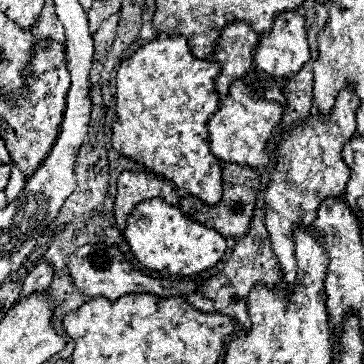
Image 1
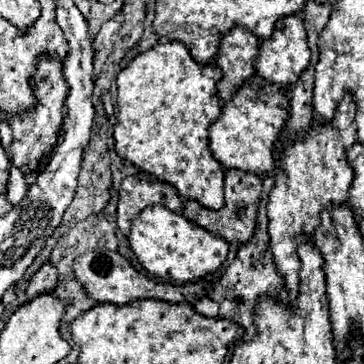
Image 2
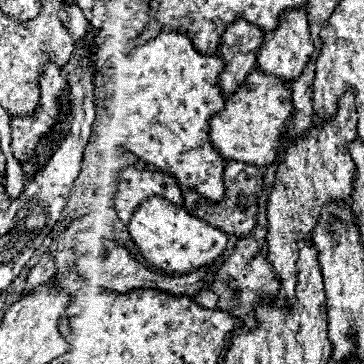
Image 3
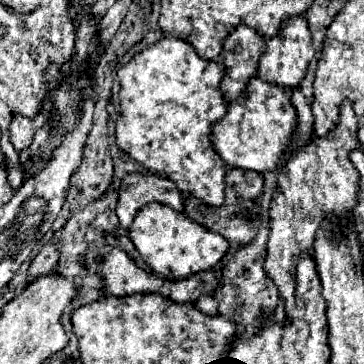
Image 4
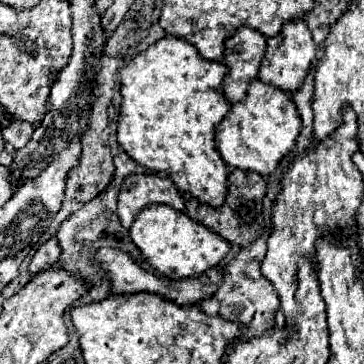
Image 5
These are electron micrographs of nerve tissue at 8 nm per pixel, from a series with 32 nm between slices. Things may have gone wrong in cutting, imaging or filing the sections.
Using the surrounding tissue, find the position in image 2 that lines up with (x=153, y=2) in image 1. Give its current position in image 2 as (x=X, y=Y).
(x=152, y=7)

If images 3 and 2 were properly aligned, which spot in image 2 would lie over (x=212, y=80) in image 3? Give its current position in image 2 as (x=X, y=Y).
(x=211, y=89)

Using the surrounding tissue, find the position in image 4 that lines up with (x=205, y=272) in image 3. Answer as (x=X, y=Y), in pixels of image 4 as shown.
(x=204, y=277)

